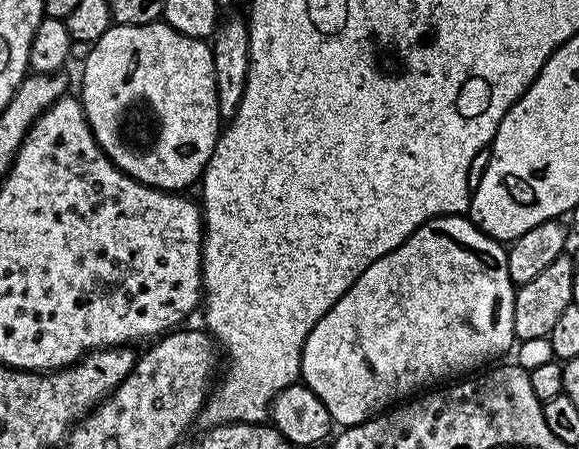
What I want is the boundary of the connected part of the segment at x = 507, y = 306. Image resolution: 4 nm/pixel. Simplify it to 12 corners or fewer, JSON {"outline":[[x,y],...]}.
{"outline":[[422,224],[313,324],[337,427],[517,341],[508,251]]}

